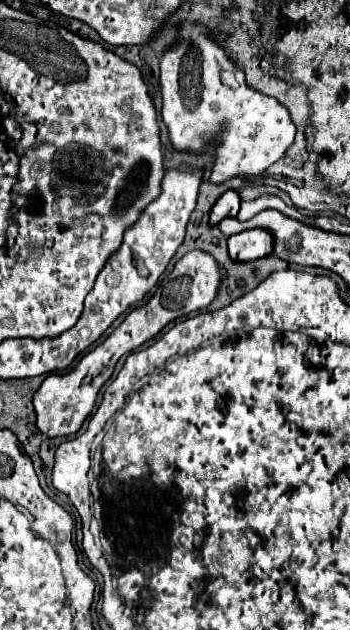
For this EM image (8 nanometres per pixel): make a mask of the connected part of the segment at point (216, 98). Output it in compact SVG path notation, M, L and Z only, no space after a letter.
M184 23L180 29L180 39L174 49L166 51L160 61L160 85L162 85L162 119L168 127L170 143L176 151L186 153L204 153L208 145L214 145L214 165L210 183L220 185L232 177L256 177L264 173L274 161L278 161L290 143L294 141L296 127L290 121L286 109L274 101L274 97L266 97L254 89L250 89L244 81L244 73L228 59L224 49L210 37L210 31L202 25Z

